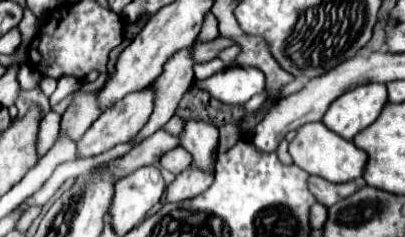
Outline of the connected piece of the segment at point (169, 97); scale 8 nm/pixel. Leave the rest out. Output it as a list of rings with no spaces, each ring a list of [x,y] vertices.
[[[187,46],[183,50],[179,50],[177,54],[173,54],[163,68],[163,74],[155,80],[155,110],[151,114],[151,120],[147,122],[147,126],[137,134],[135,140],[145,140],[147,136],[151,136],[153,132],[157,132],[173,114],[175,108],[181,100],[181,96],[189,90],[191,82],[193,82],[193,46]]]

